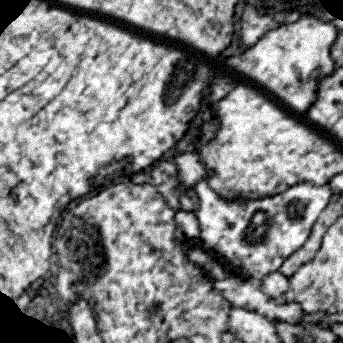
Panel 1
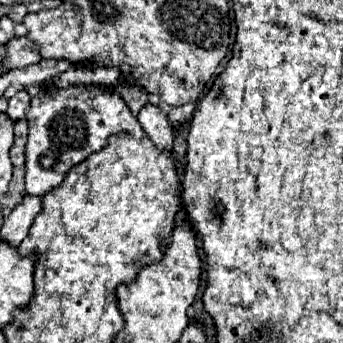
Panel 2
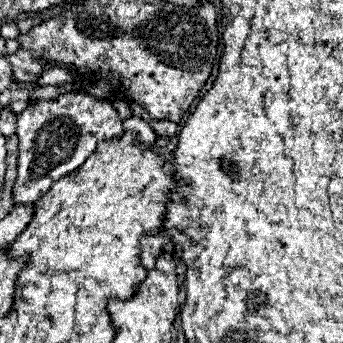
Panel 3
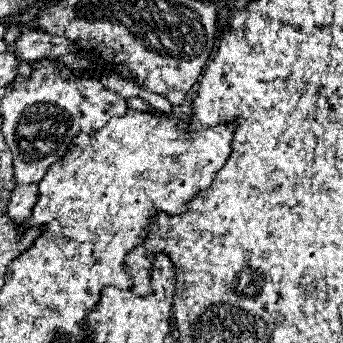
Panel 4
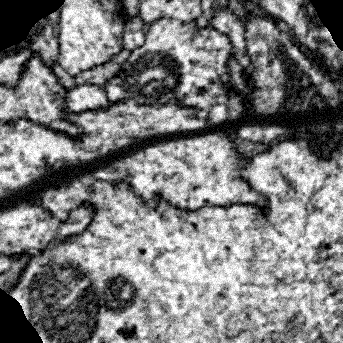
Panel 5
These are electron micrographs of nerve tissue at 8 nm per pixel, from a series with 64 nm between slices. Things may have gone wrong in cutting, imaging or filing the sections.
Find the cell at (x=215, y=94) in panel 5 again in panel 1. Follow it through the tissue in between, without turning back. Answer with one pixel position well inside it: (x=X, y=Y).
(x=254, y=238)

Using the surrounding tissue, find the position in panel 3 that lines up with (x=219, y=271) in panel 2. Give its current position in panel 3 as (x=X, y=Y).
(x=202, y=288)

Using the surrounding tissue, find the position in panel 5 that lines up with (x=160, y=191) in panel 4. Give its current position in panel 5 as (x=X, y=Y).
(x=154, y=170)

